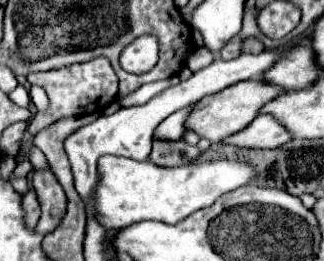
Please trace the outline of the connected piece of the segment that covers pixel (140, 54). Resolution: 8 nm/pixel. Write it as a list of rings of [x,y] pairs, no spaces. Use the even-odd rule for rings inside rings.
[[[145,35],[135,39],[123,53],[121,53],[121,67],[129,73],[145,73],[149,71],[159,59],[157,39],[153,35]]]

